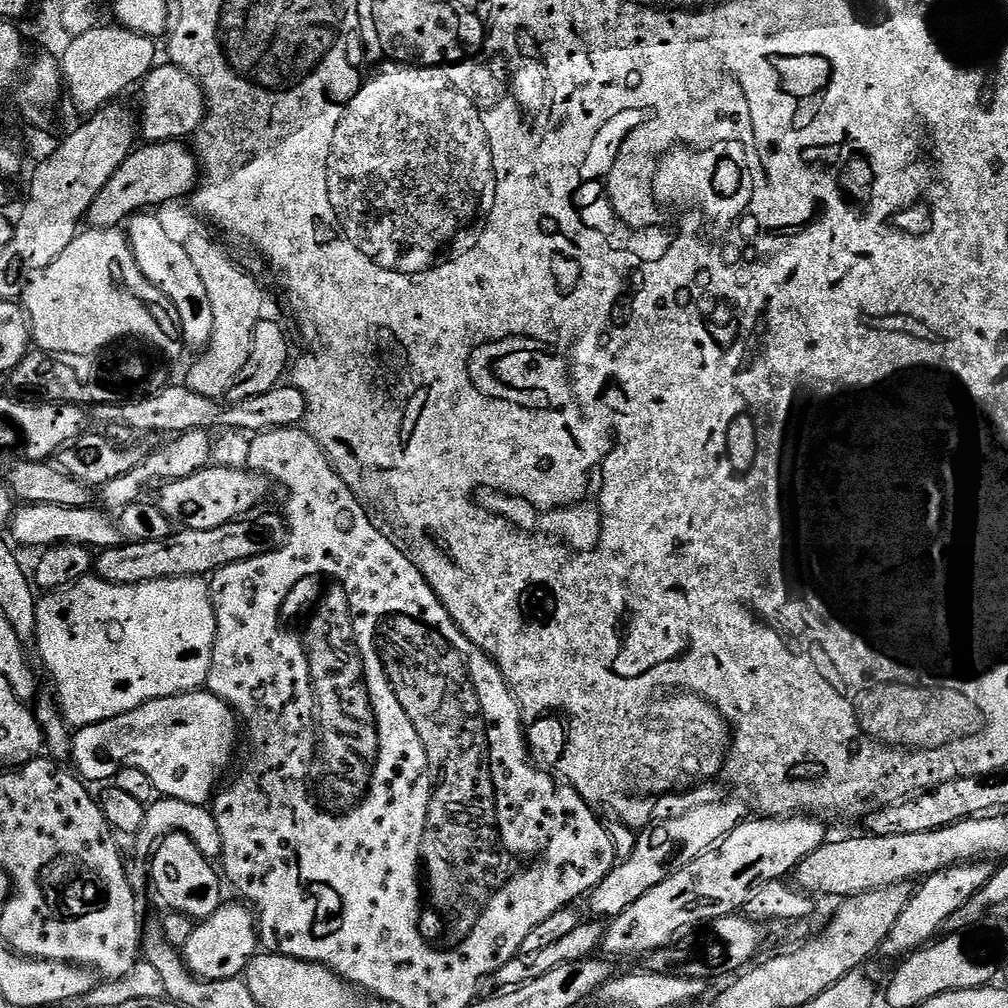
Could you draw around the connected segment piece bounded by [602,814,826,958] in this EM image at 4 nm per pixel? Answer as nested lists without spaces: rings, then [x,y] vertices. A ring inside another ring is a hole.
[[[812,814],[752,819],[745,819],[716,847],[682,866],[682,870],[672,872],[666,882],[658,882],[654,890],[646,890],[634,906],[626,906],[622,914],[611,917],[604,930],[603,951],[608,951],[609,957],[644,958],[659,948],[667,948],[689,930],[739,913],[758,886],[766,886],[766,882],[783,880],[795,873],[802,858],[814,854],[814,850],[826,843],[824,824],[820,821],[823,819]]]

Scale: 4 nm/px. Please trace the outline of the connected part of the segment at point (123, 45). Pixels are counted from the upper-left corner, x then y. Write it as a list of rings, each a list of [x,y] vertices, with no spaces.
[[[111,24],[112,26],[97,25],[88,32],[73,37],[68,43],[69,46],[64,52],[64,56],[60,58],[61,69],[63,74],[63,83],[69,100],[74,104],[75,108],[88,112],[84,114],[94,114],[100,109],[111,103],[116,96],[120,95],[130,86],[141,83],[145,76],[152,71],[157,65],[156,45],[157,43],[148,37],[139,35],[138,33],[123,28],[119,24]]]

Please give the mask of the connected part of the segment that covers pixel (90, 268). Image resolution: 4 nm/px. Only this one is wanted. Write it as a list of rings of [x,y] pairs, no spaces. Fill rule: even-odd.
[[[120,228],[81,231],[49,268],[35,273],[31,279],[24,286],[22,307],[28,313],[31,339],[41,352],[94,356],[123,341],[120,340],[123,336],[137,336],[140,339],[137,341],[147,342],[153,349],[161,348],[164,352],[184,344],[178,310],[172,305],[172,300],[162,294],[162,290],[148,281],[134,258],[127,235]]]

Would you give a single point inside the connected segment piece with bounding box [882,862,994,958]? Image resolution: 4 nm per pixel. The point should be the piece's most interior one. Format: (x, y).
(923, 918)

